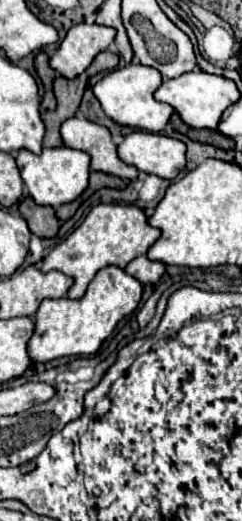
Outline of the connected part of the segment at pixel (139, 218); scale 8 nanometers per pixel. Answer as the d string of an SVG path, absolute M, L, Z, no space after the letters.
M98 204L90 210L84 222L58 246L50 250L50 254L42 260L42 272L58 270L70 278L74 278L72 288L68 290L68 298L82 298L88 284L96 276L98 270L106 266L126 268L126 264L142 254L160 238L160 230L148 226L146 214L132 204Z

